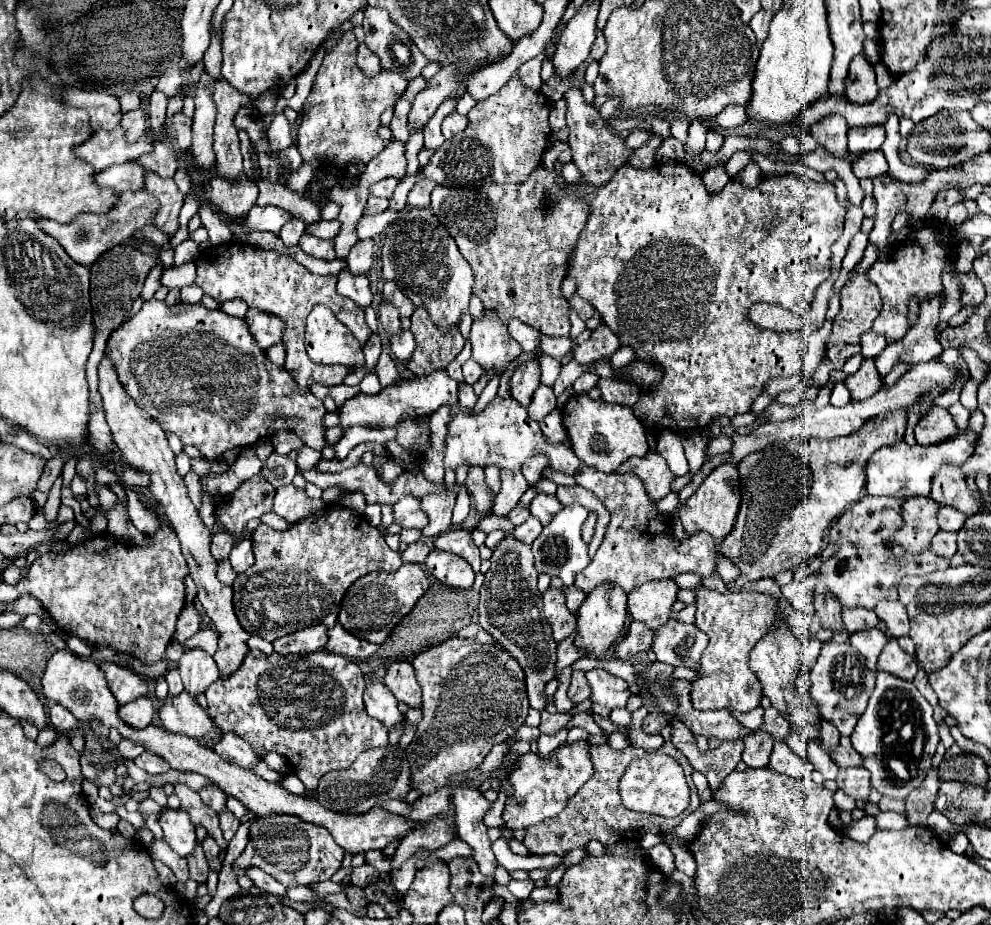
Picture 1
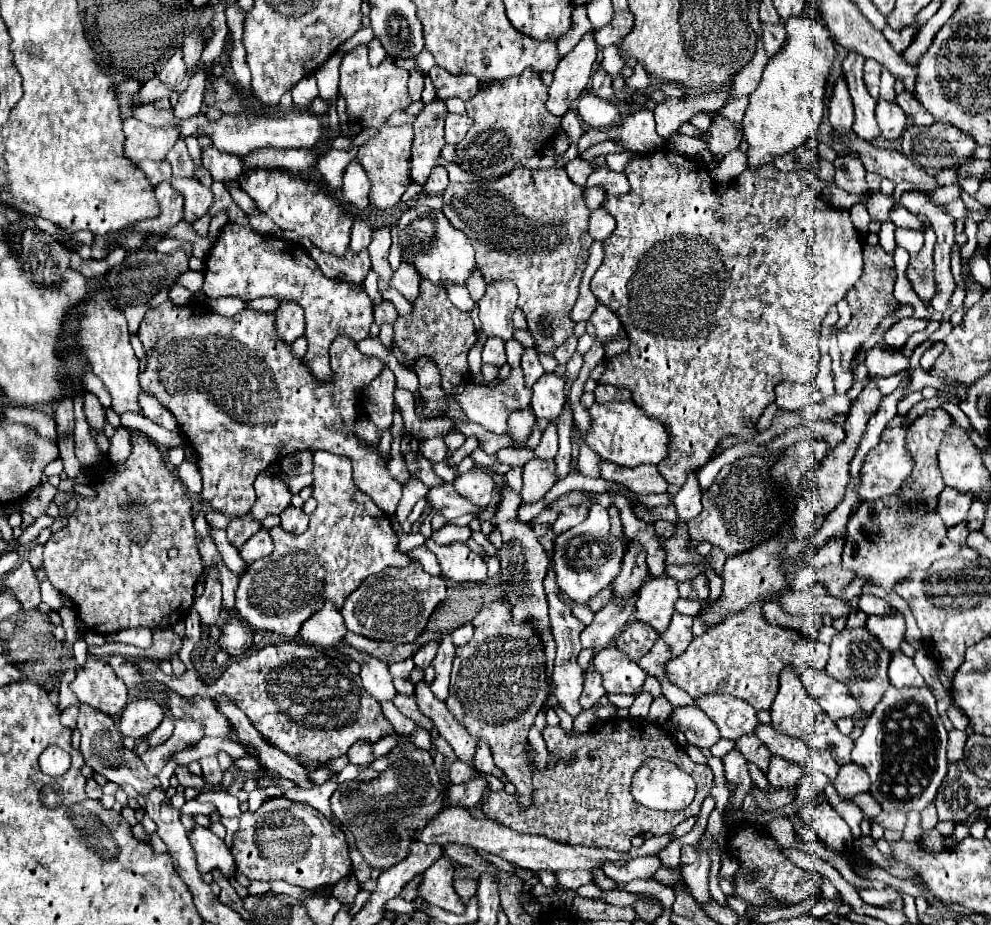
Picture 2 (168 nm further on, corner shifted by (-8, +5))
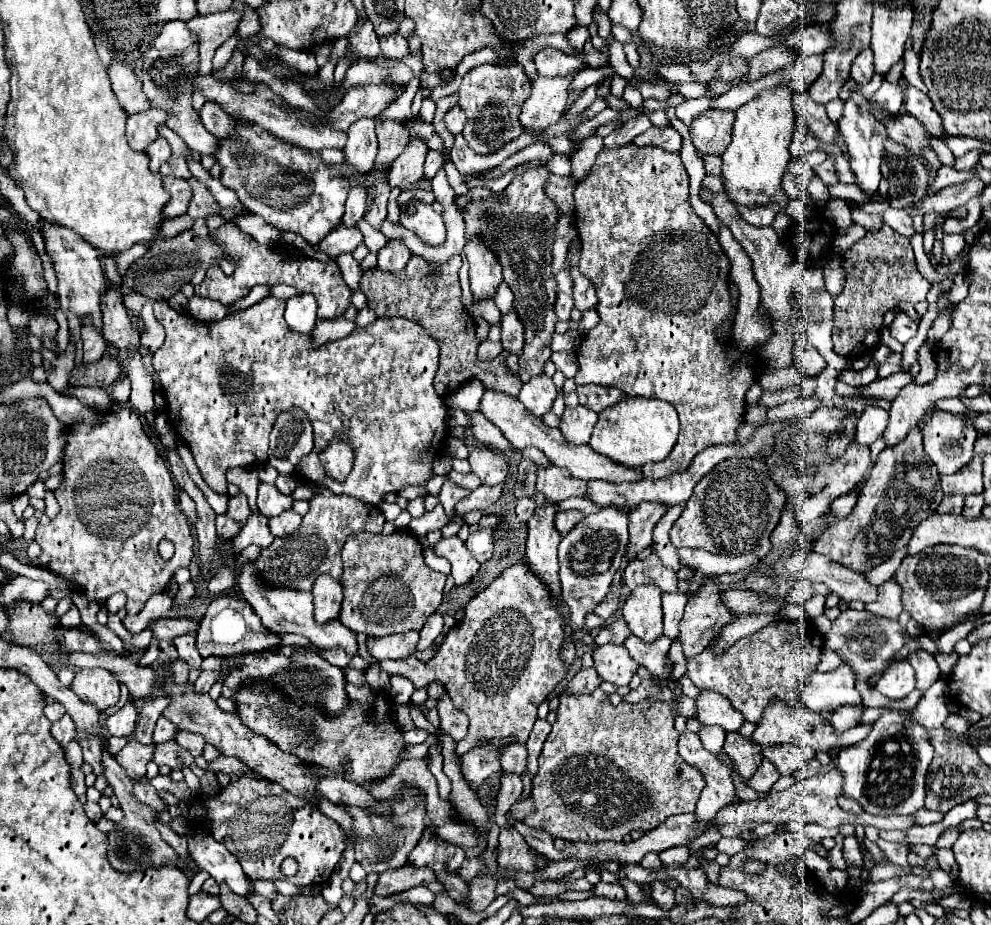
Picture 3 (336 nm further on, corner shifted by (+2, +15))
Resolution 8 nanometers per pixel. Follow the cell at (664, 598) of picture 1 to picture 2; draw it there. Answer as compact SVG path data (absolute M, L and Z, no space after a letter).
M653 577L639 589L639 597L635 603L635 619L649 623L651 627L655 627L657 633L661 633L671 621L677 599L677 581L673 577Z

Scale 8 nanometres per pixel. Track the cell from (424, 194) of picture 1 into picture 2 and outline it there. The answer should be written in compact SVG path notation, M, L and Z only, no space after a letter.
M435 165L433 171L429 173L427 181L425 181L425 187L423 187L423 193L425 195L441 195L443 189L447 187L449 179L447 179L447 169L441 167L441 165Z

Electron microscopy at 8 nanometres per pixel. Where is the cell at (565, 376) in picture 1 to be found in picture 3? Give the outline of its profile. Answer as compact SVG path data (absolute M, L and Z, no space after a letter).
M567 331L563 335L553 333L549 347L553 351L575 351L579 347L579 343L581 343L581 335L575 333L575 331Z

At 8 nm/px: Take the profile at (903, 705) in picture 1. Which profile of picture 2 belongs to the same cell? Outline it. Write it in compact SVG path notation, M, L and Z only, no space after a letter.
M889 687L881 701L875 705L875 711L867 719L861 737L855 741L853 763L865 767L871 777L869 793L881 803L885 811L923 811L933 803L943 777L947 775L947 731L943 719L937 711L935 697L927 687Z

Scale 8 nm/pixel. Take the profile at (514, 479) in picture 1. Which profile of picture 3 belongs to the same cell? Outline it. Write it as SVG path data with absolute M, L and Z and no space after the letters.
M555 465L537 469L537 487L545 497L549 497L555 503L573 495L587 497L587 481L575 479L567 473L567 469L559 469Z

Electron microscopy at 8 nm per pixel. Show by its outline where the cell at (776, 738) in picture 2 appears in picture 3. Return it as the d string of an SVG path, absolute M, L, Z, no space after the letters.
M779 745L775 749L767 749L765 755L781 775L791 775L803 767L807 767L807 755L797 745Z

